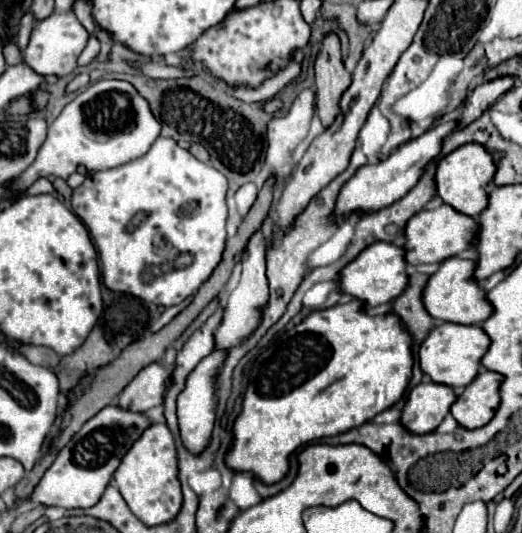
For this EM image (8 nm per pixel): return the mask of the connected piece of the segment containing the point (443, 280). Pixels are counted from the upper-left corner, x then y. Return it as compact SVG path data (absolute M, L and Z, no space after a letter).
M453 256L453 258L447 258L441 264L441 268L429 278L423 290L423 304L435 320L479 326L493 314L493 306L487 300L485 288L475 280L475 266L477 266L475 260L463 260Z

